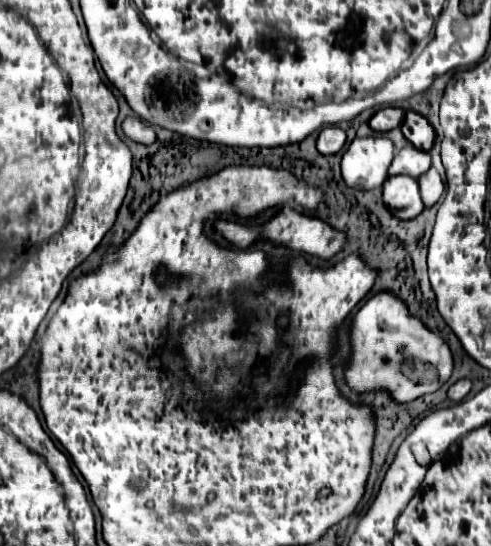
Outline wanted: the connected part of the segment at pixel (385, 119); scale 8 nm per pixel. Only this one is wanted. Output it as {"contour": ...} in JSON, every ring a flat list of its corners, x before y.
{"contour":[[383,108,369,120,369,126,375,132,389,132,389,130,401,126,403,116,405,116,405,110,401,110,401,108]]}

